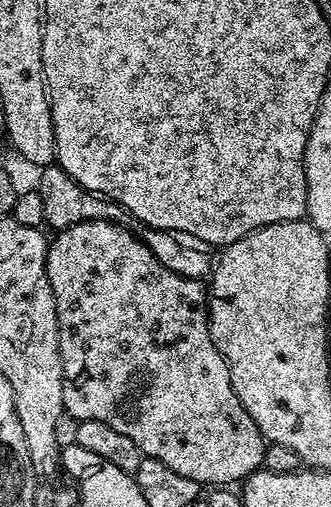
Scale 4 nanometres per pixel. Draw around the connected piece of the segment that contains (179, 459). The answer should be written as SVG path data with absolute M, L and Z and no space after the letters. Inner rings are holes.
M110 218L82 220L79 224L61 229L55 236L58 237L49 241L46 250L46 277L52 286L58 315L58 349L62 359L65 415L72 416L77 421L108 422L112 430L128 434L128 438L140 446L143 457L156 458L164 462L164 466L172 466L176 474L184 474L184 478L192 478L203 486L230 486L235 483L233 480L245 481L247 476L259 471L264 464L264 437L234 392L230 368L210 337L210 318L206 309L208 292L203 281L192 276L181 276L164 267L141 238L135 233L133 236L132 233L125 232L120 225L113 224Z

